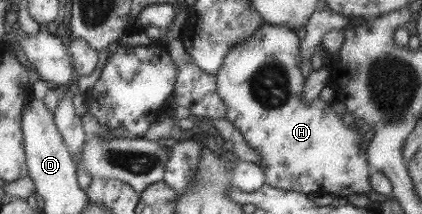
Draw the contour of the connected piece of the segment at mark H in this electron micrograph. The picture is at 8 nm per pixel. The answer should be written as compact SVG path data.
M261 24L248 38L234 43L225 53L223 63L214 73L216 92L226 107L225 119L229 121L243 139L261 156L260 165L264 173L264 183L282 191L295 191L305 195L331 194L346 198L352 195L367 194L369 185L368 163L363 149L359 148L359 130L341 124L330 108L330 104L318 100L304 103L302 85L305 77L299 71L299 32L281 25Z

